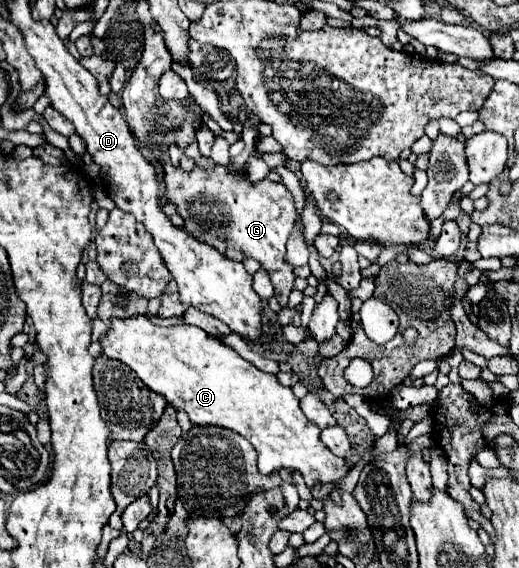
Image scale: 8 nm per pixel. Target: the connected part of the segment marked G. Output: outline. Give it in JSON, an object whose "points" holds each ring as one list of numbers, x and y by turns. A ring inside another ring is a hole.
{"points":[[168,157,164,159,164,181,166,197,176,203,178,213,184,219,184,229,234,261,246,257,256,259,268,271,280,307,288,307,288,295,294,289,296,275,284,255,288,235,296,221,296,207,284,183,264,179,252,185,246,175,228,175,226,167,220,165,214,171,204,171,200,167,182,171,176,169]]}

